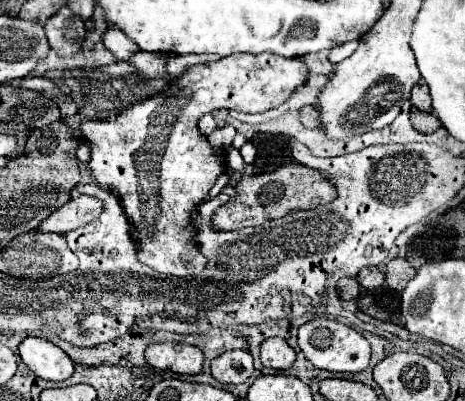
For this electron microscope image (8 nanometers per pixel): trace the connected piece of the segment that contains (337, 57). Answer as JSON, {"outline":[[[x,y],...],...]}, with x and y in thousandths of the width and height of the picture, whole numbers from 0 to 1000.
{"outline":[[[746,102],[746,107],[729,112],[729,117],[716,117],[716,122],[712,122],[712,137],[708,137],[708,152],[712,152],[712,157],[729,157],[729,152],[755,142],[755,137],[763,132],[768,112],[772,112],[768,102]]]}

